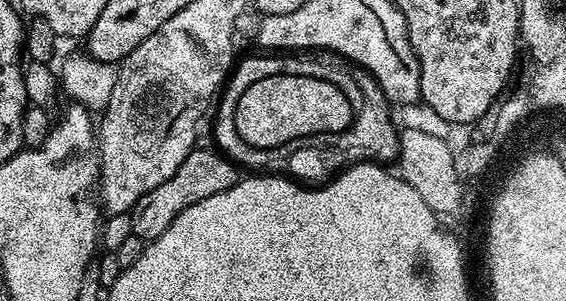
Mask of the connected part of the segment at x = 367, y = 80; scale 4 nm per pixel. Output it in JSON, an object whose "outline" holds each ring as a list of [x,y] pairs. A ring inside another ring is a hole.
{"outline":[[[353,67],[350,70],[350,73],[347,73],[348,80],[352,81],[353,86],[363,95],[363,107],[356,112],[353,124],[344,133],[316,132],[315,135],[289,140],[283,149],[293,149],[293,145],[317,146],[335,149],[340,152],[344,162],[347,163],[362,159],[368,159],[373,163],[396,162],[397,156],[400,154],[400,132],[398,122],[395,120],[394,106],[391,104],[389,96],[383,91],[383,87],[379,87],[379,83],[366,69]]]}

